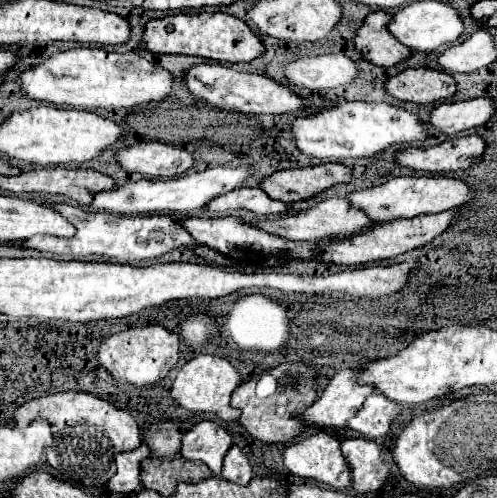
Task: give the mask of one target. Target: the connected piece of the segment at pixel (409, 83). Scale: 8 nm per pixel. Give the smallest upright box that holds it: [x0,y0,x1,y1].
[384,68,456,104]

